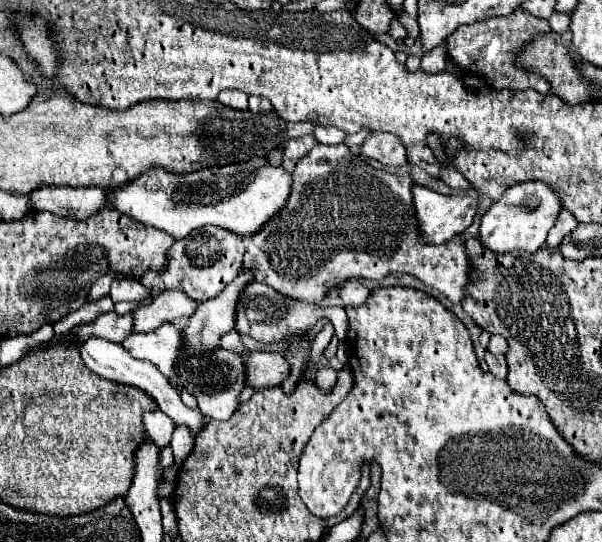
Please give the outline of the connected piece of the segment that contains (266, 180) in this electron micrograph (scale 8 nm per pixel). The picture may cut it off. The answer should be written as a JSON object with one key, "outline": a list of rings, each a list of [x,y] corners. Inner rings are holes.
{"outline":[[[256,156],[256,158],[250,158],[248,162],[236,162],[236,164],[220,166],[220,168],[204,168],[190,174],[170,174],[162,168],[154,168],[138,176],[138,180],[130,180],[130,184],[122,188],[114,188],[110,192],[108,208],[118,210],[142,224],[164,230],[176,240],[186,238],[192,230],[202,228],[206,224],[228,228],[236,232],[238,236],[248,236],[248,234],[258,232],[260,226],[264,226],[278,212],[278,208],[286,204],[288,194],[290,194],[290,172],[286,172],[284,168],[274,168],[268,164],[266,158]]]}

